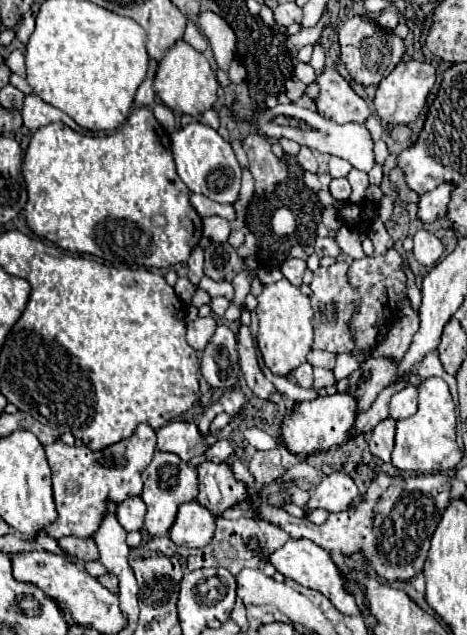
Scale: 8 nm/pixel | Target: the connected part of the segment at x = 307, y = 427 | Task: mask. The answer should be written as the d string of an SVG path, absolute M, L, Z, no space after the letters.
M346 392L322 396L322 398L316 398L310 402L300 402L294 406L292 414L284 416L284 420L282 420L282 426L280 426L282 442L288 452L300 454L300 456L324 452L324 450L330 450L332 446L340 446L348 440L354 420L356 420L356 400Z

